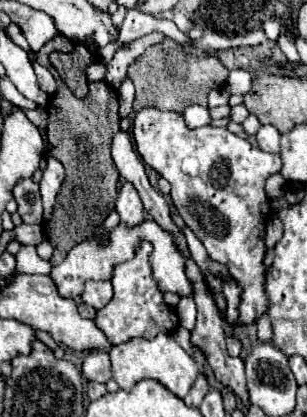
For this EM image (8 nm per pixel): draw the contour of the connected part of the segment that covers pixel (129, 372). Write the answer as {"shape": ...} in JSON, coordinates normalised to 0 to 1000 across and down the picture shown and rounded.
{"shape":[[[515,801],[495,815],[430,811],[404,825],[365,830],[358,868],[365,868],[365,906],[410,940],[430,935],[443,916],[495,906],[495,911],[515,911],[521,921],[534,921],[567,950],[599,954],[645,902],[645,878],[632,868],[632,859],[554,801]]]}

